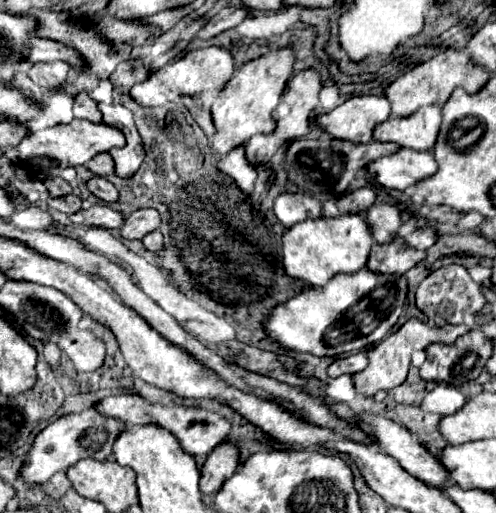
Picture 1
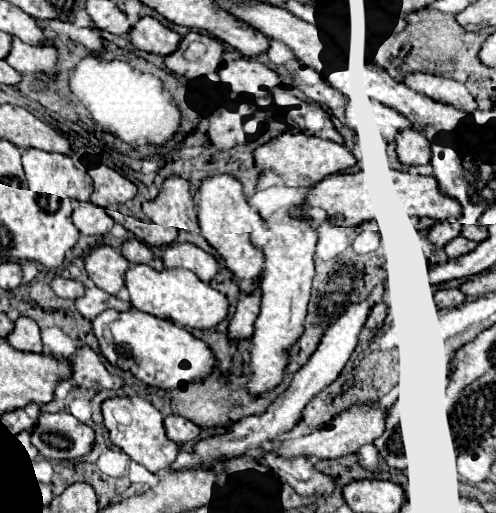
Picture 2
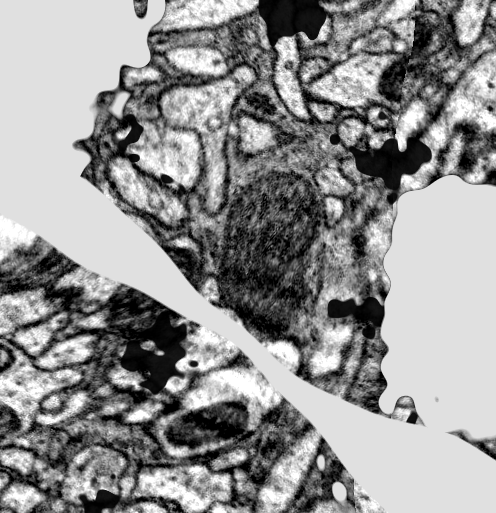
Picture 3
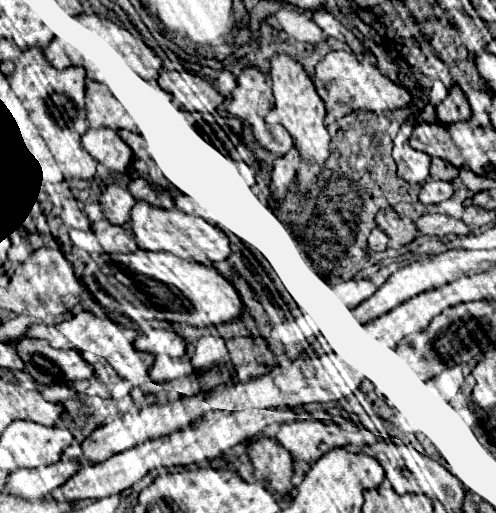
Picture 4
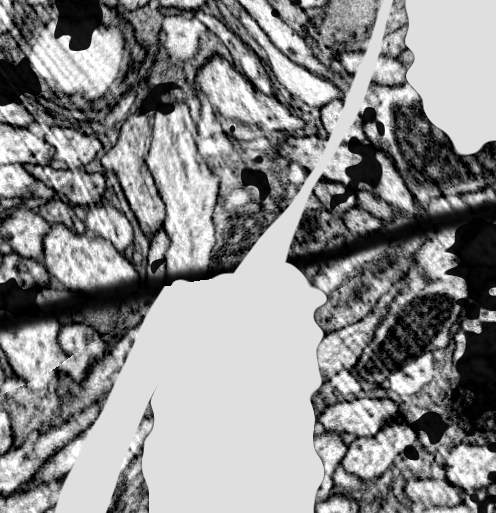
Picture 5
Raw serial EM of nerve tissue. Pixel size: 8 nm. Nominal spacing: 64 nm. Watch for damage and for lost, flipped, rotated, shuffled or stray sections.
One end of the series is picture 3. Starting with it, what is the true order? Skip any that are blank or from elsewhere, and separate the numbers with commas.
3, 1, 4, 5, 2

